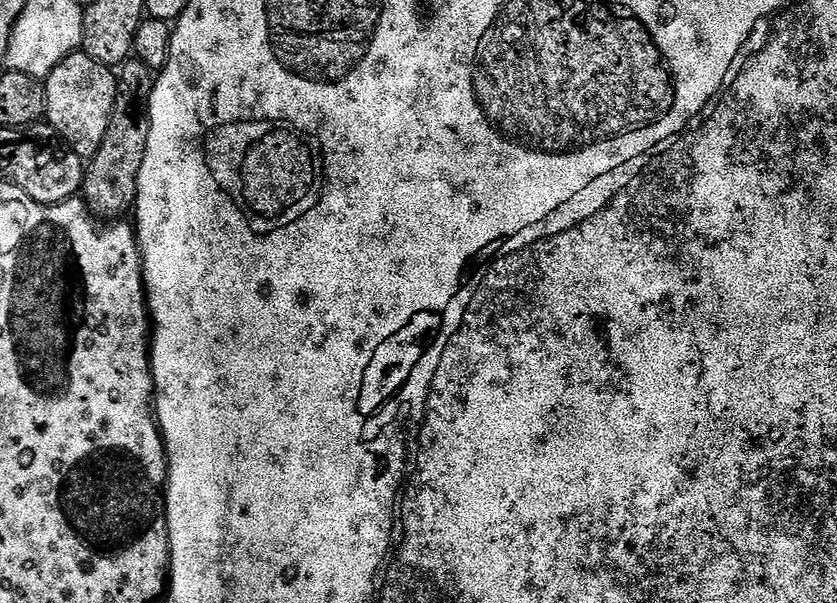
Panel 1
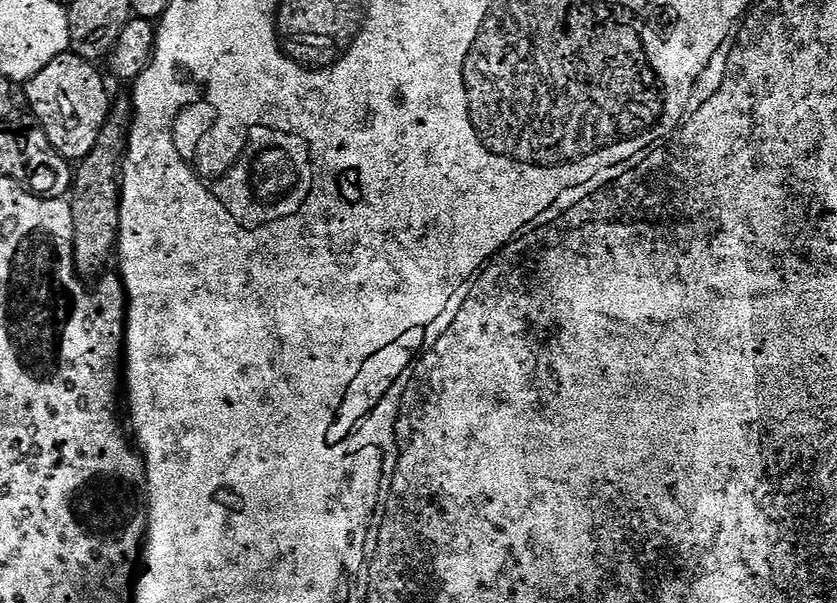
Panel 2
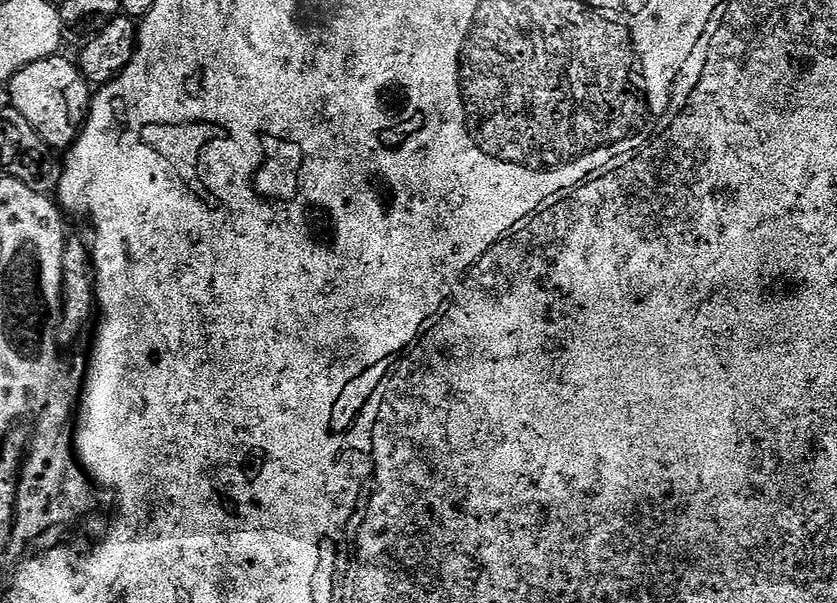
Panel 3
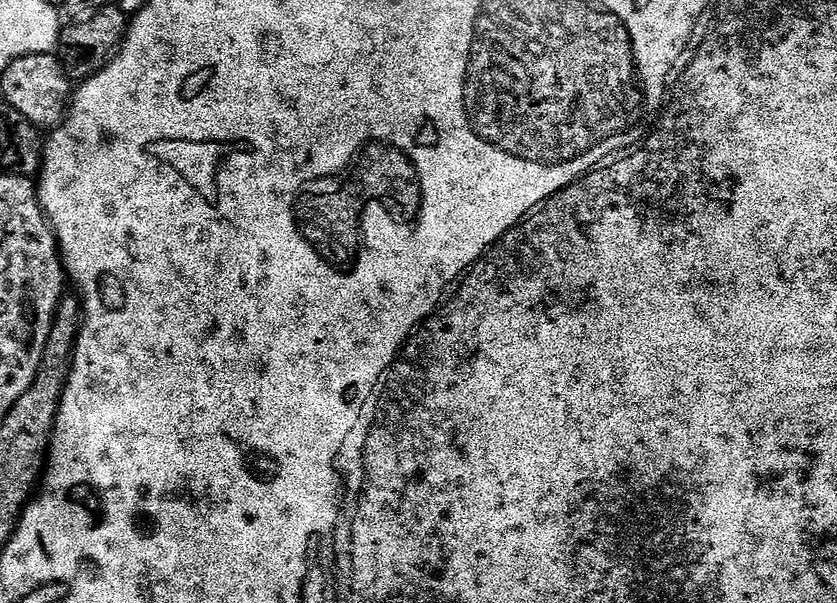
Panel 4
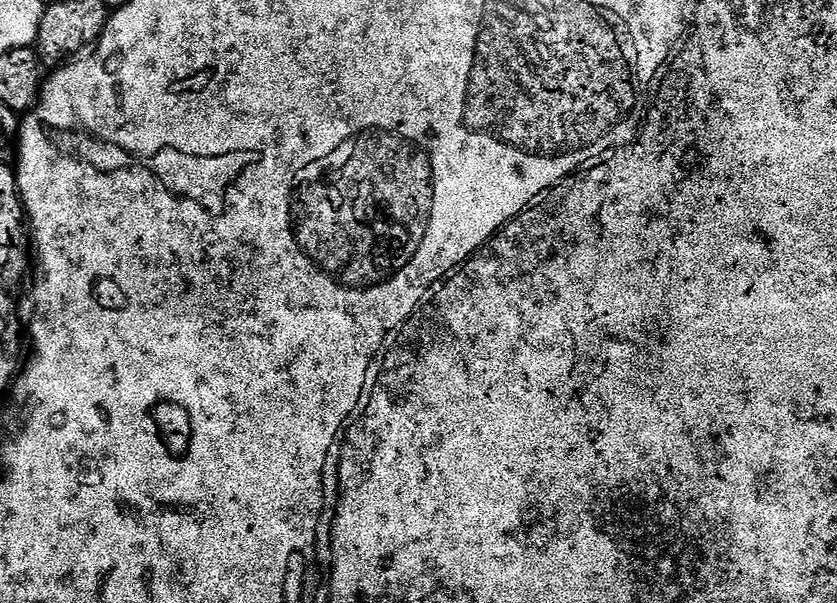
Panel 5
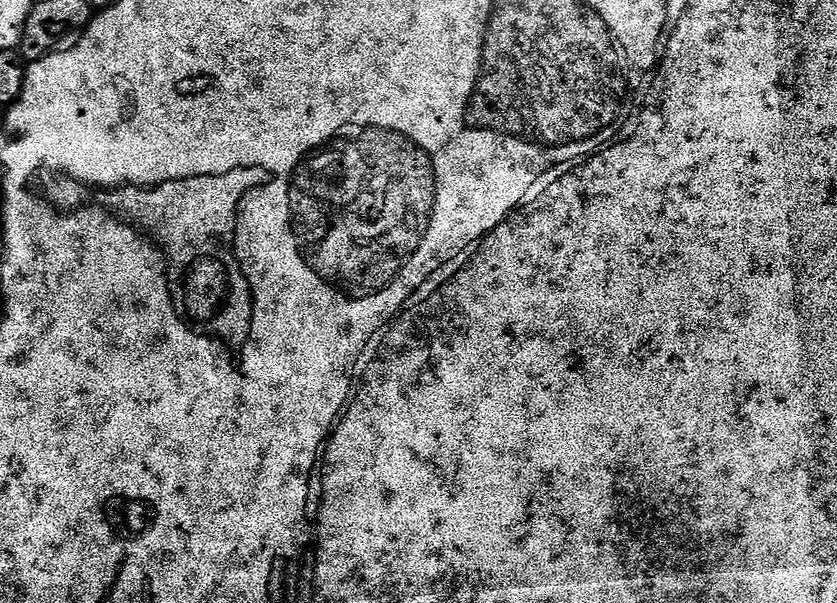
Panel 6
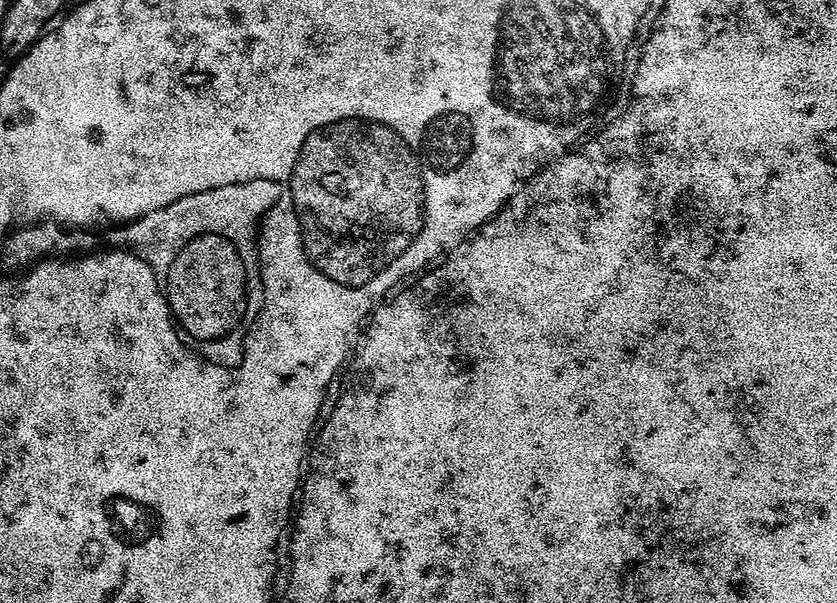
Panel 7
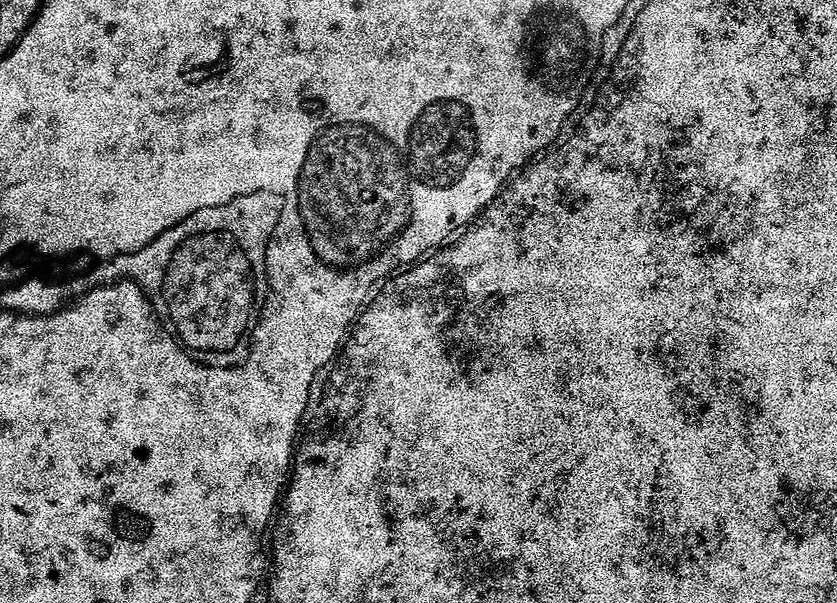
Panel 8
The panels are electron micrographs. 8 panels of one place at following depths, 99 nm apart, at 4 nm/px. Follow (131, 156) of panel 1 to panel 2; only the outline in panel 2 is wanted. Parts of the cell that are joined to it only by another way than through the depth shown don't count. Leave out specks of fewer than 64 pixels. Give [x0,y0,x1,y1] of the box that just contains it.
[70,107,130,278]

